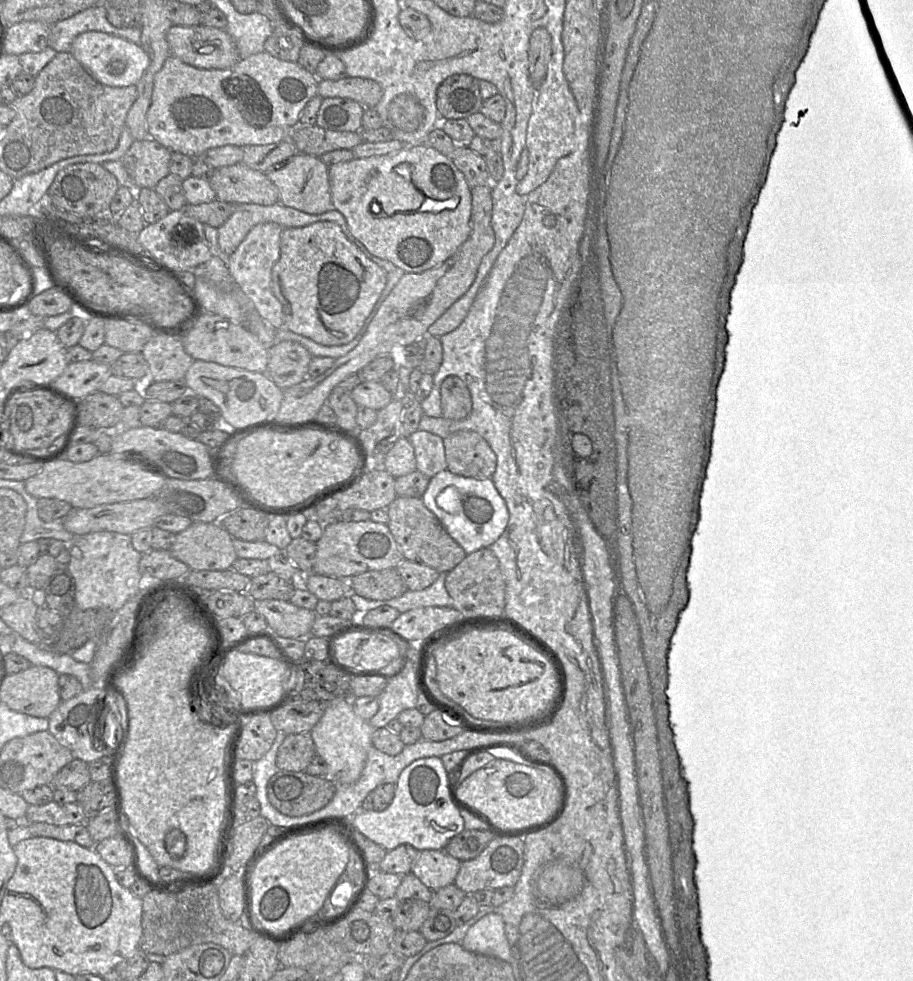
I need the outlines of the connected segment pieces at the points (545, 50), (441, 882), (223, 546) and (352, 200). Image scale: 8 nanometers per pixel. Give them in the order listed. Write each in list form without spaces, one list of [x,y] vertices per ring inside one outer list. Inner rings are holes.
[[[544,27],[536,28],[529,40],[529,73],[534,87],[539,86],[547,71],[552,54],[551,37]]]
[[[443,850],[418,851],[411,873],[431,891],[438,890],[455,881],[461,861]]]
[[[193,522],[182,532],[175,534],[169,551],[190,570],[227,570],[238,558],[233,537],[218,522]]]
[[[404,146],[402,149],[380,156],[366,158],[353,158],[346,162],[339,162],[328,166],[329,184],[332,205],[345,218],[348,230],[360,241],[374,256],[389,261],[398,268],[408,273],[421,273],[442,264],[452,256],[471,233],[471,188],[467,184],[464,175],[457,169],[453,161],[437,150],[427,146]],[[379,205],[381,212],[378,215],[369,213],[369,206],[375,208]]]

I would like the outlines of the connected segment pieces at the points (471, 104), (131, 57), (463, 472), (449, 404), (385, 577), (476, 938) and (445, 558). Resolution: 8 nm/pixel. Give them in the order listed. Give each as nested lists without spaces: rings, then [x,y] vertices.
[[[455,74],[440,84],[436,92],[440,121],[467,119],[479,113],[483,102],[479,81],[467,74]]]
[[[101,31],[79,34],[71,44],[70,53],[96,81],[111,87],[136,85],[150,64],[150,57],[141,45]]]
[[[462,430],[443,439],[447,469],[464,477],[491,478],[496,455],[477,432]]]
[[[457,376],[446,377],[440,388],[442,417],[450,420],[466,418],[472,409],[472,398],[466,383]]]
[[[396,568],[368,570],[352,576],[349,591],[370,600],[389,600],[408,590]]]
[[[488,913],[473,924],[461,945],[473,953],[497,957],[511,964],[511,947],[504,921],[497,913]]]
[[[397,496],[386,509],[388,514],[388,528],[399,546],[404,559],[422,563],[438,572],[448,572],[465,557],[466,552],[448,534],[436,515],[424,505],[421,497]]]

